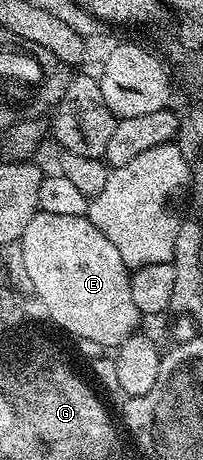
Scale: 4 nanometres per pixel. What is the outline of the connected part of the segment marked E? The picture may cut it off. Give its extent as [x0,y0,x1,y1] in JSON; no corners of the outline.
[21,210,140,349]

